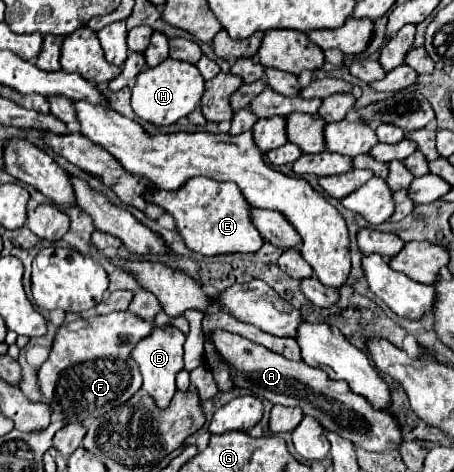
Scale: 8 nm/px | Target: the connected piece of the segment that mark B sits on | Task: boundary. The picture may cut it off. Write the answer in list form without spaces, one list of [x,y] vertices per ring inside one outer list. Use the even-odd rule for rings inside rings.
[[[167,325],[167,327],[153,327],[151,335],[147,335],[143,341],[137,343],[137,347],[133,349],[131,353],[131,359],[139,365],[139,371],[143,375],[143,391],[149,393],[155,403],[159,405],[159,409],[167,407],[175,393],[175,375],[183,369],[183,343],[185,343],[185,335],[173,327],[173,325]]]

